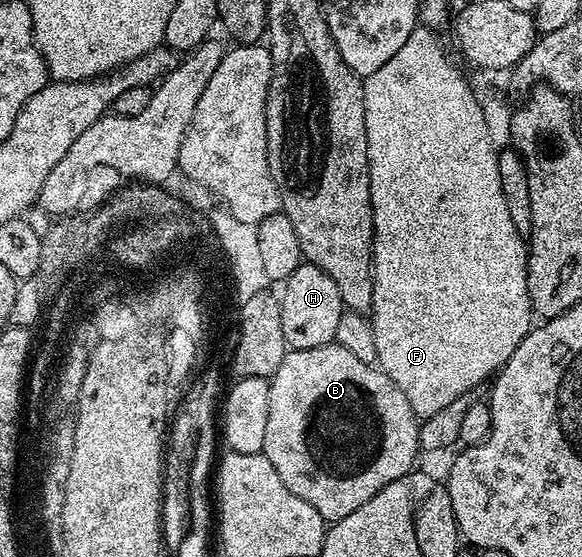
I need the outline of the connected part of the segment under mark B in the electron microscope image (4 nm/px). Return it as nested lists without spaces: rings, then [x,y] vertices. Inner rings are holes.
[[[336,343],[292,349],[269,380],[269,420],[265,423],[262,453],[273,463],[277,475],[281,475],[281,483],[297,499],[305,499],[309,507],[314,507],[324,522],[334,523],[345,519],[345,515],[353,515],[377,491],[416,468],[415,460],[421,456],[420,418],[416,417],[405,391],[374,364],[361,362],[353,352]]]

